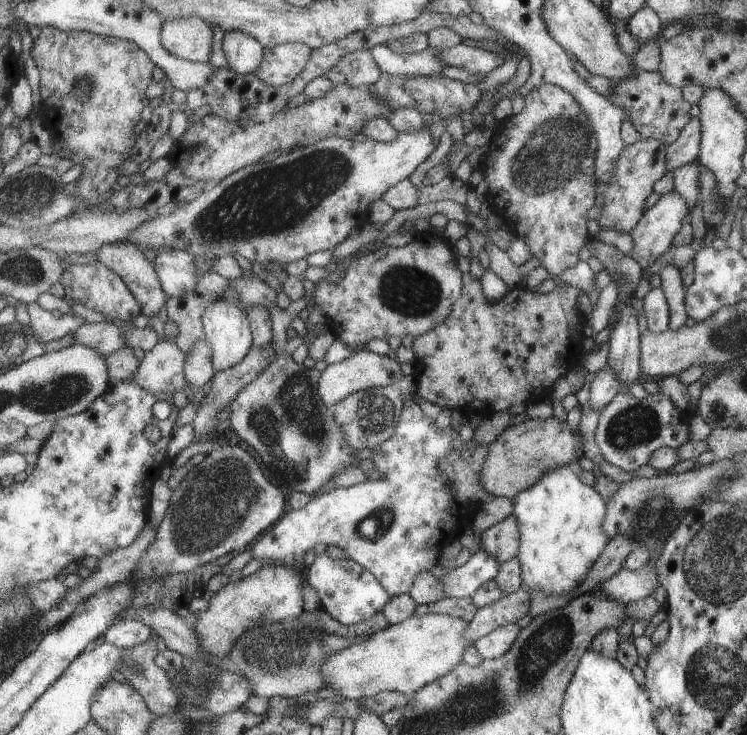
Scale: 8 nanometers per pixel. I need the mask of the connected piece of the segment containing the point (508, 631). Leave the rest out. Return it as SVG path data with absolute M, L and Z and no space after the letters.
M516 623L498 626L473 642L483 659L494 659L508 652L520 628Z

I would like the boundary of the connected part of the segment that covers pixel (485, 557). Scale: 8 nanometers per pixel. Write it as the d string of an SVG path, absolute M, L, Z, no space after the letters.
M480 548L464 564L438 580L443 587L444 597L471 597L481 584L495 578L499 566L493 555Z

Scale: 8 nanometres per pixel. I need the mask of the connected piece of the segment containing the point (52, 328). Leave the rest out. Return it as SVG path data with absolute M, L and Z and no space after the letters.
M28 303L27 310L36 332L35 336L45 344L63 338L69 333L75 333L80 326L87 323L85 318L75 313L62 314L57 318L55 314L44 310L37 303Z

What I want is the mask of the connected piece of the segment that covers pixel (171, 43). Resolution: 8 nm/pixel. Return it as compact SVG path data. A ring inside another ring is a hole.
M175 17L163 22L158 37L168 53L194 63L207 63L211 50L211 29L199 17Z

